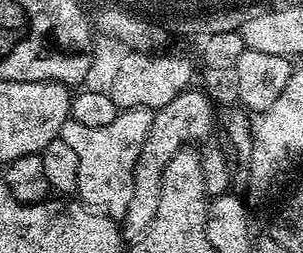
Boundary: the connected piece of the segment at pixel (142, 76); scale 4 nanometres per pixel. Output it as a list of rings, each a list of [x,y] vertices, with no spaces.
[[[127,51],[115,65],[115,74],[111,77],[109,92],[113,103],[120,111],[125,109],[156,110],[165,107],[172,99],[177,99],[186,89],[192,88],[191,76],[195,65],[183,53],[168,51]]]

